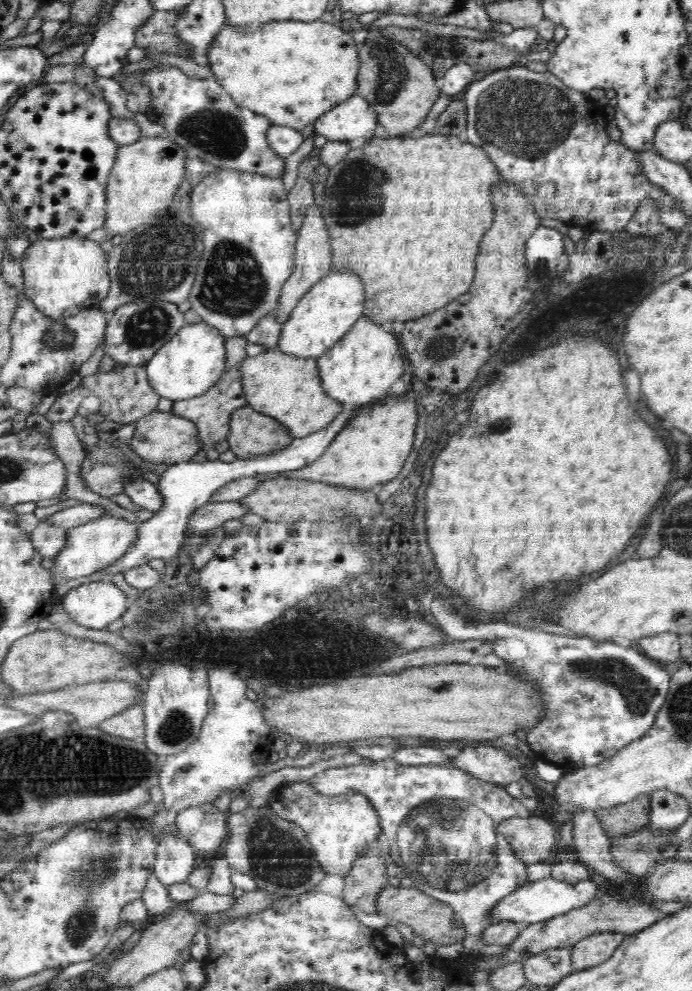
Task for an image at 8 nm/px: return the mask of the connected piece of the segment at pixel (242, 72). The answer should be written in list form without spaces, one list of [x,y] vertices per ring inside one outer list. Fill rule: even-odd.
[[[291,18],[254,24],[222,22],[204,55],[208,58],[213,78],[232,96],[236,104],[267,116],[274,125],[287,124],[307,131],[320,114],[355,92],[358,72],[357,45],[351,34],[340,29],[335,22]]]

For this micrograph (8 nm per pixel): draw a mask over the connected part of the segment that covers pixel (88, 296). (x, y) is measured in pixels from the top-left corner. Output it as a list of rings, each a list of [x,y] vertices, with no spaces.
[[[87,238],[38,239],[28,247],[21,264],[24,274],[24,287],[22,289],[25,291],[25,295],[31,298],[35,306],[44,314],[70,320],[70,317],[76,314],[79,309],[97,306],[106,298],[108,291],[111,289],[108,257],[109,253],[102,249],[100,242]]]

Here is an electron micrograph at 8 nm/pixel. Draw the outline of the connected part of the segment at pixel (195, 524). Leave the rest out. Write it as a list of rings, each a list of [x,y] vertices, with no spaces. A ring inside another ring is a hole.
[[[241,500],[208,502],[193,511],[187,525],[186,536],[190,536],[188,530],[193,531],[194,535],[207,534],[227,520],[240,519],[241,516],[252,513],[251,508]]]

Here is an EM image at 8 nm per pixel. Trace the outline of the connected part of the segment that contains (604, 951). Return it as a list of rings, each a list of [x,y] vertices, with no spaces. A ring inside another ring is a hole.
[[[598,933],[579,940],[572,949],[573,968],[588,969],[604,962],[623,943],[626,933]]]

